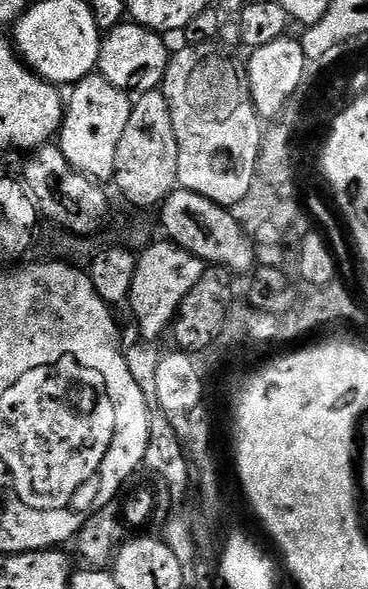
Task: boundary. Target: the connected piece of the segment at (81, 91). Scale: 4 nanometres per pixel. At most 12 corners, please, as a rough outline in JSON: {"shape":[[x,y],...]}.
{"shape":[[101,73],[73,86],[58,132],[65,162],[105,183],[131,115]]}

